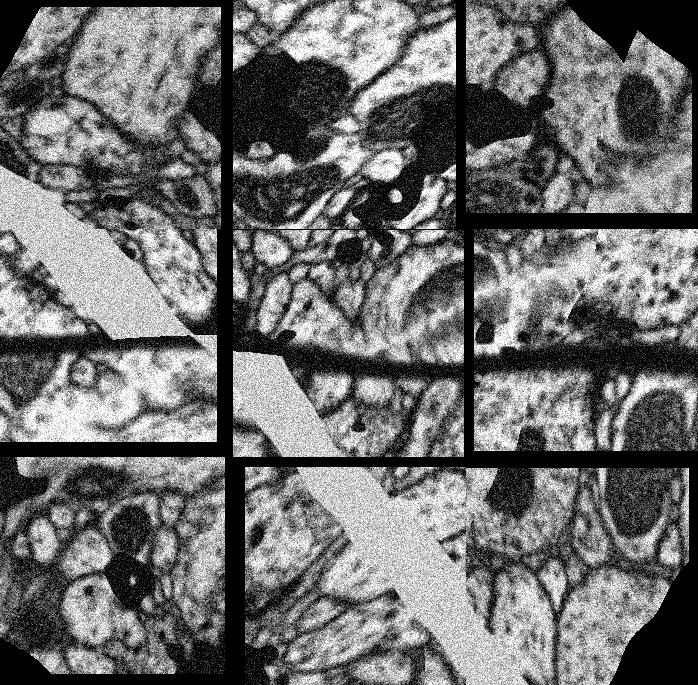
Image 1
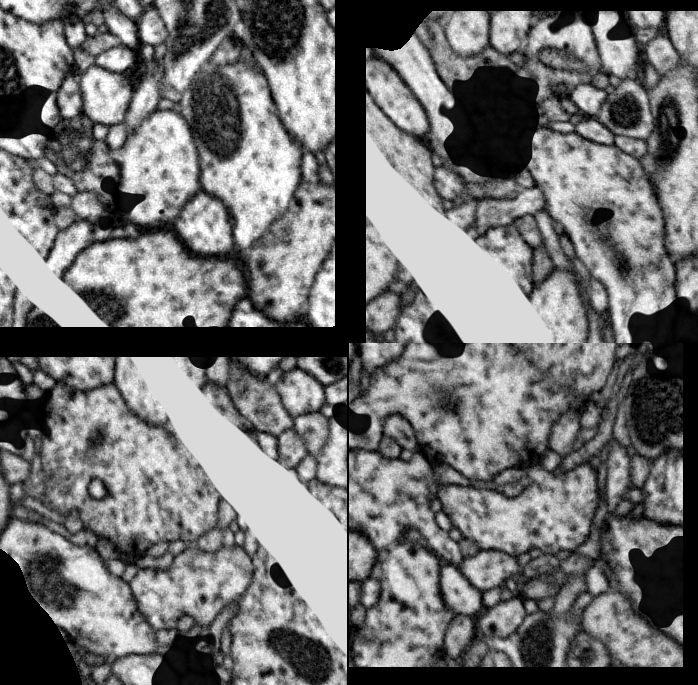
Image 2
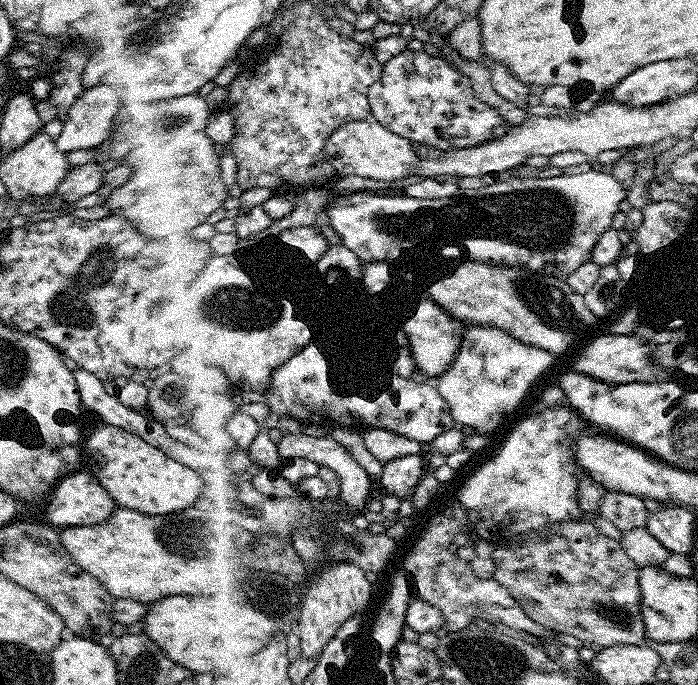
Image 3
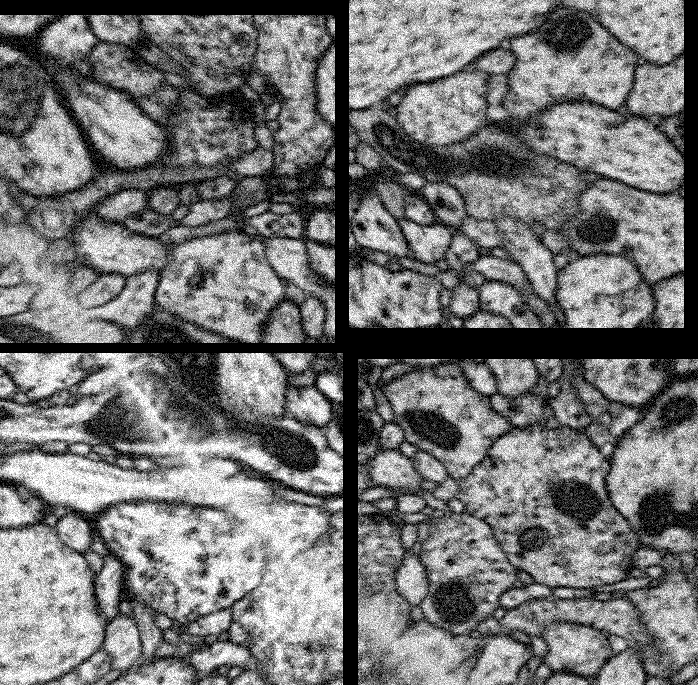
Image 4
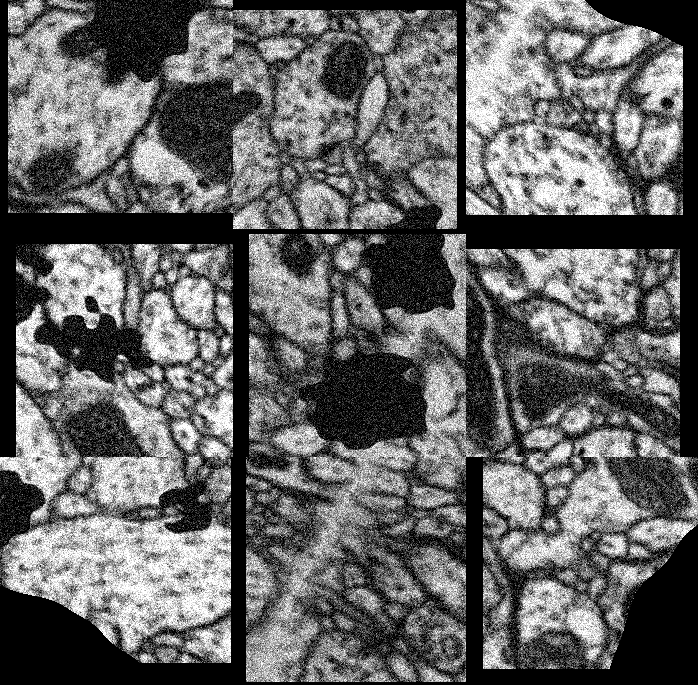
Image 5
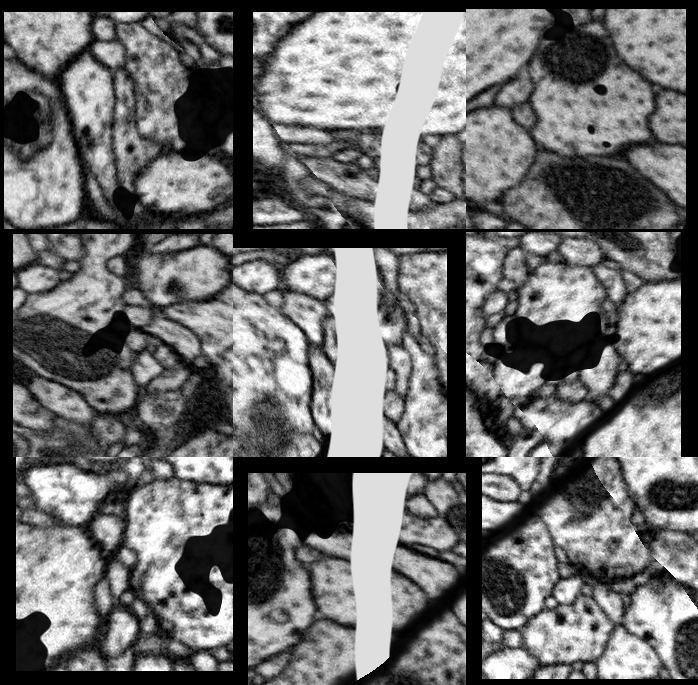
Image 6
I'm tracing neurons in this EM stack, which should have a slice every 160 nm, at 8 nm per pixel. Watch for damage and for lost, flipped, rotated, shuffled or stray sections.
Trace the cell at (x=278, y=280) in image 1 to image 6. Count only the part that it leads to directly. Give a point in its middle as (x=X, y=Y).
(x=309, y=313)

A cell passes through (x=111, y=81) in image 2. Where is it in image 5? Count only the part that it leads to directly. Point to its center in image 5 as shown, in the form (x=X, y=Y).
(x=194, y=299)

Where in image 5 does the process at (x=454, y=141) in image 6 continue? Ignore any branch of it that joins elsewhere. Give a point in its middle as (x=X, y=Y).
(x=222, y=482)

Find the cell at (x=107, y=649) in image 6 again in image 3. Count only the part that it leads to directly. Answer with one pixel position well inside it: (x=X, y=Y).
(x=513, y=92)

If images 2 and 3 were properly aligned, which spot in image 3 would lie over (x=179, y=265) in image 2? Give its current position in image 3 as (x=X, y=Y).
(x=58, y=470)

